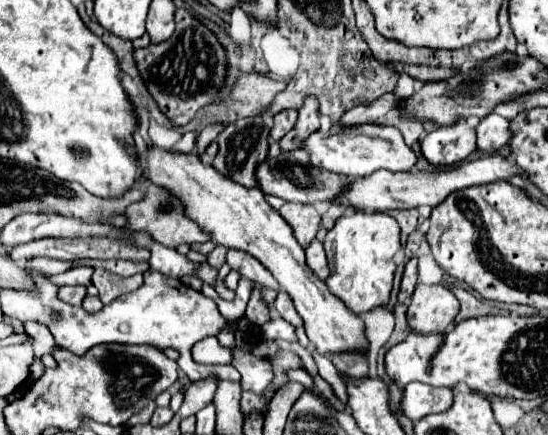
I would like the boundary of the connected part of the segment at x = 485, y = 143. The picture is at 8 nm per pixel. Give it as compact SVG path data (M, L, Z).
M495 113L485 117L477 125L477 149L485 151L485 153L499 151L503 145L507 145L511 141L509 125L511 125L509 119L495 115Z

